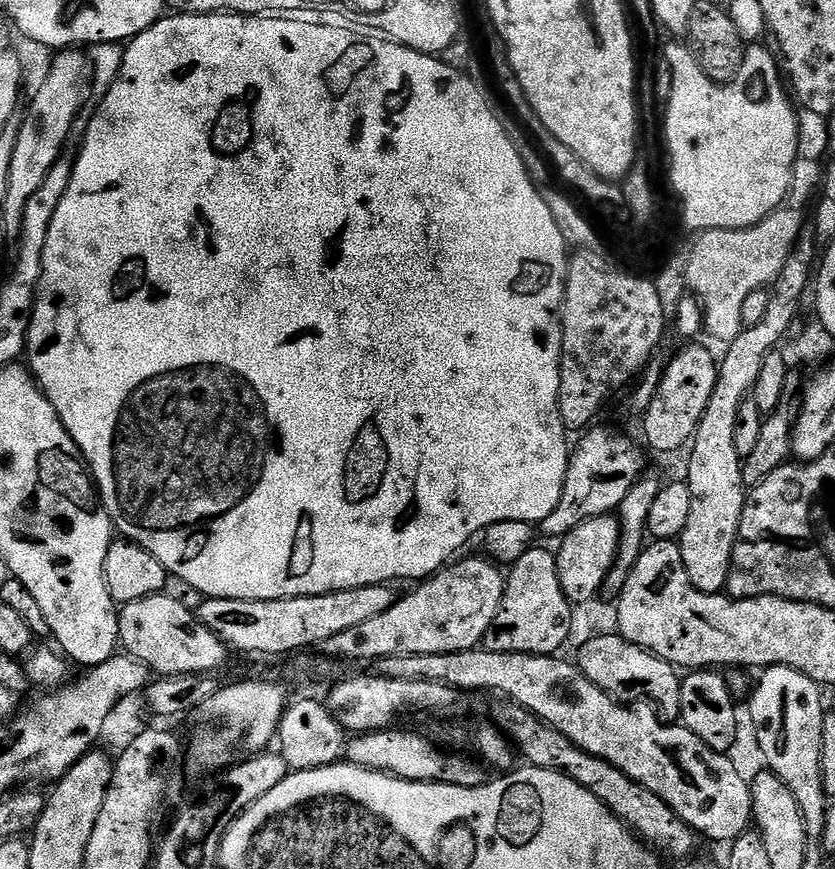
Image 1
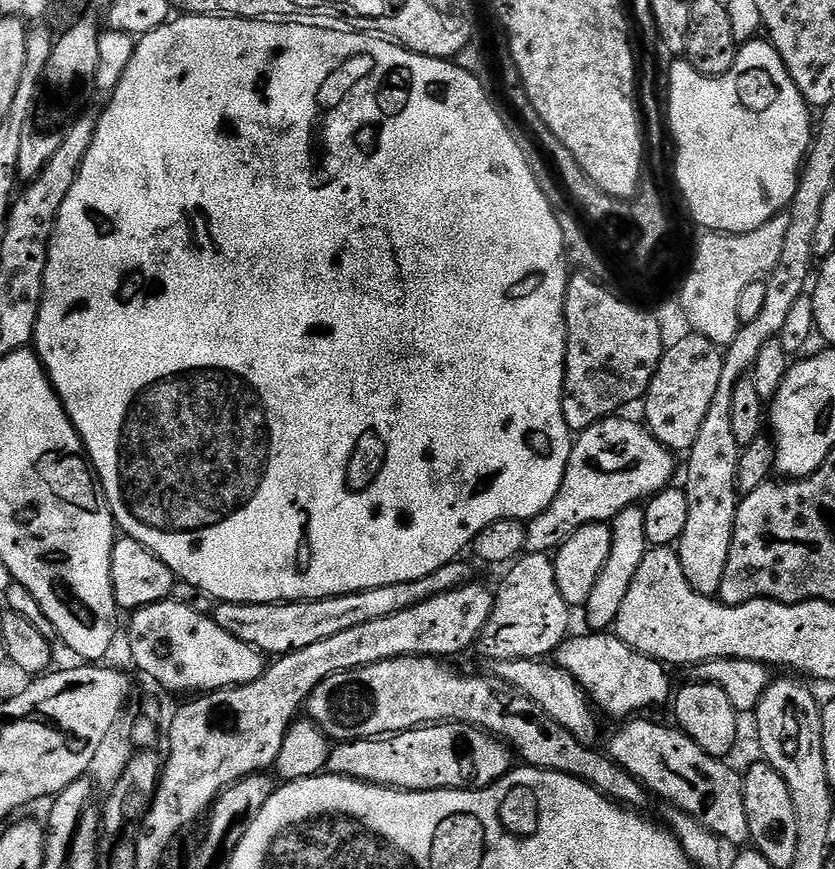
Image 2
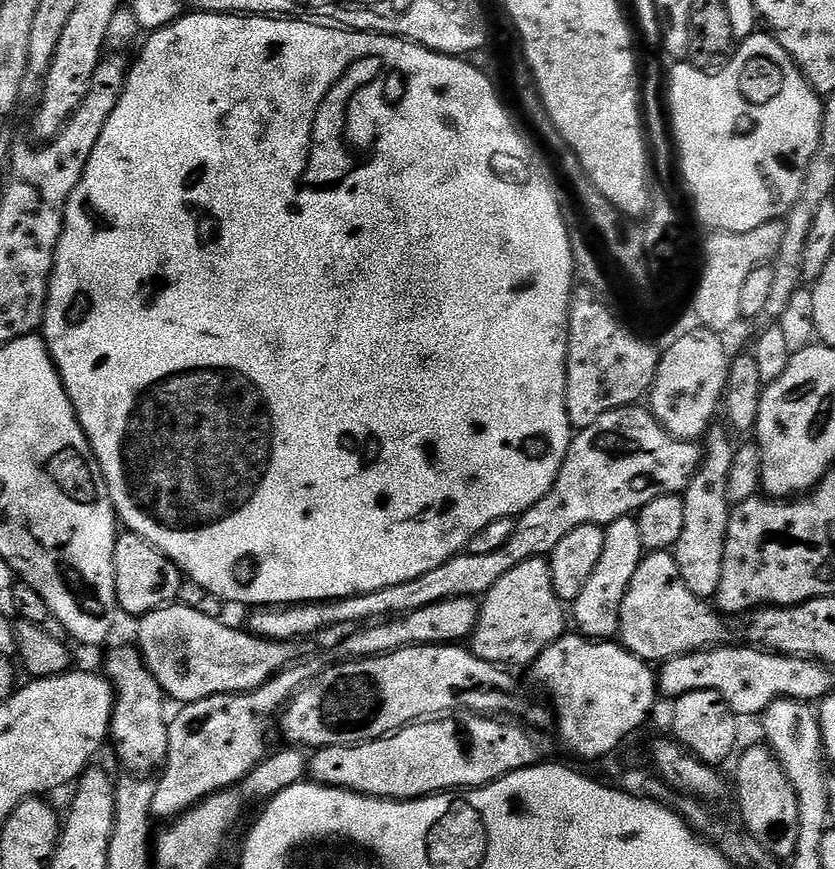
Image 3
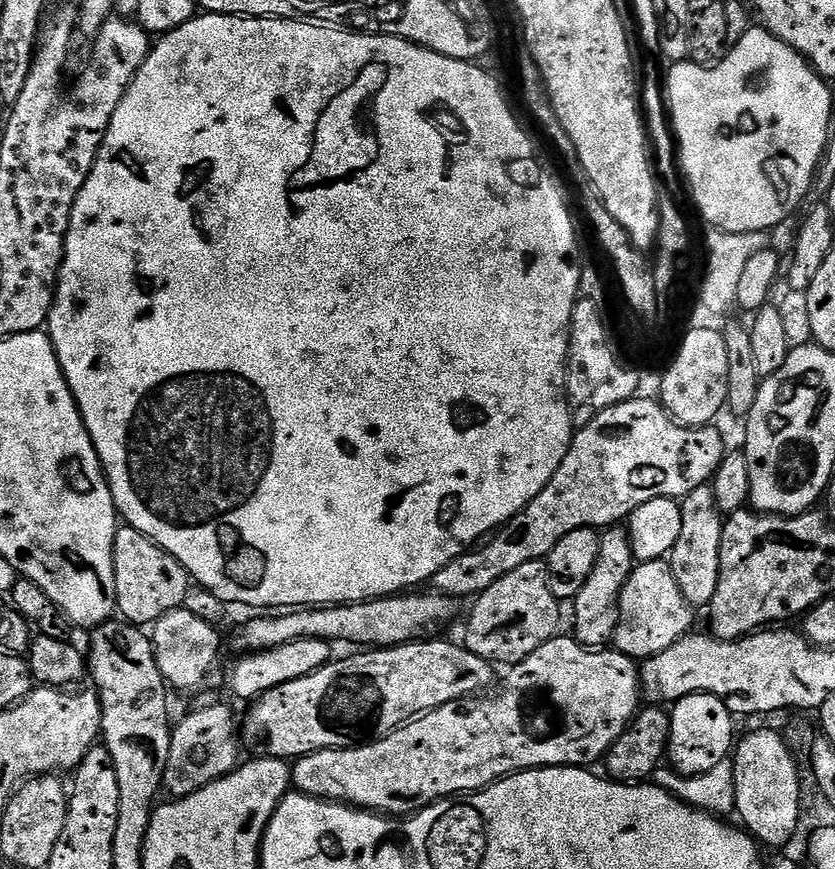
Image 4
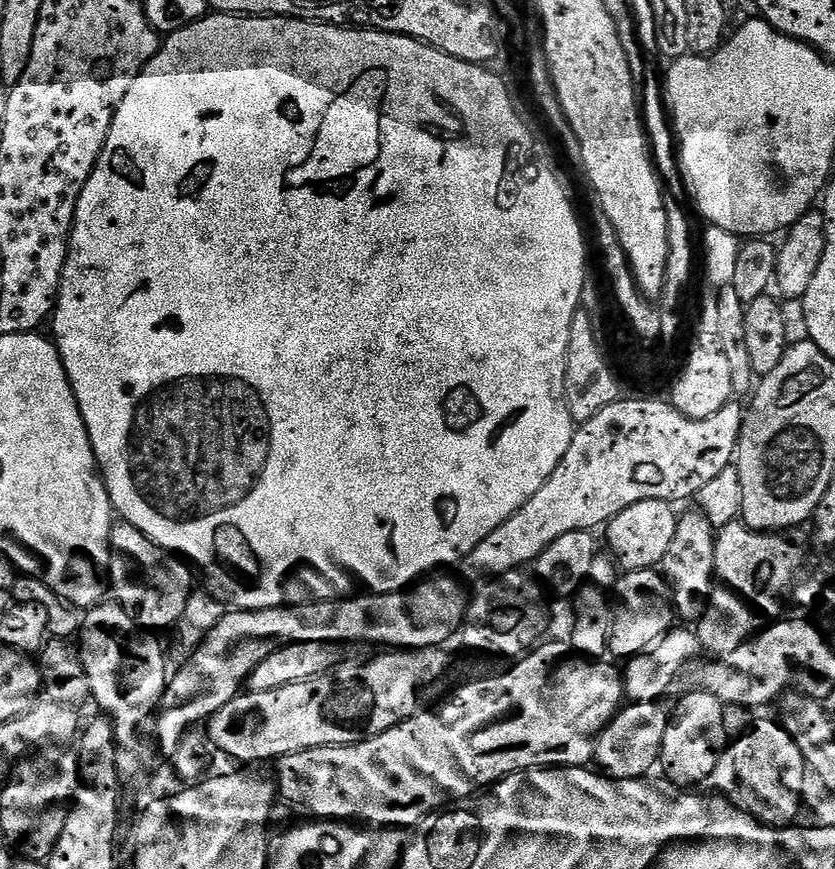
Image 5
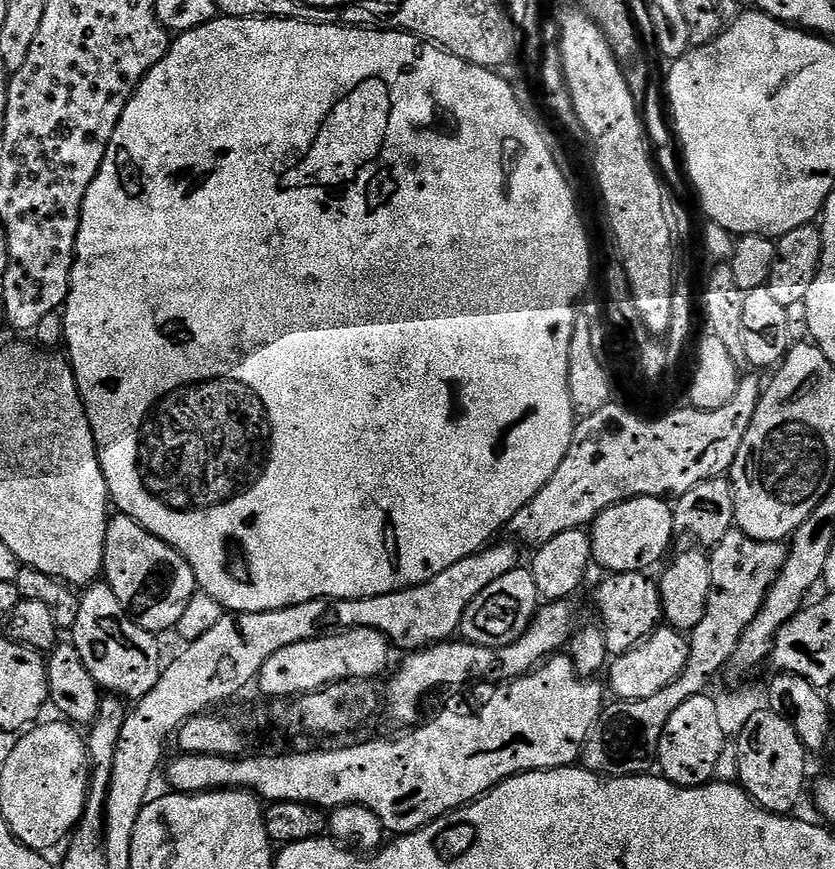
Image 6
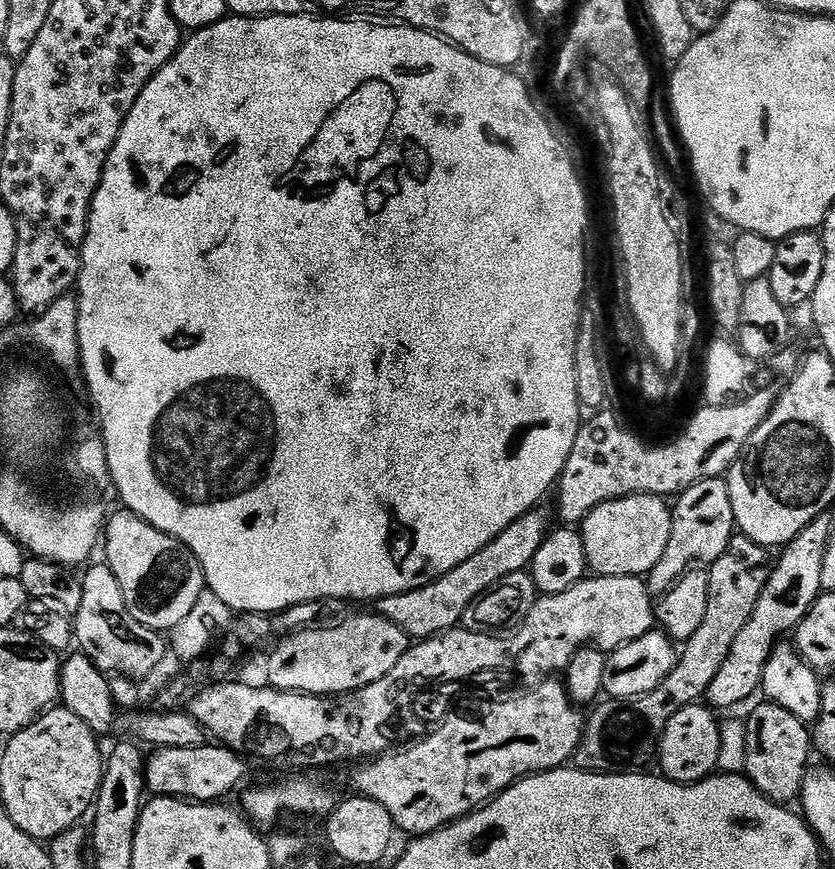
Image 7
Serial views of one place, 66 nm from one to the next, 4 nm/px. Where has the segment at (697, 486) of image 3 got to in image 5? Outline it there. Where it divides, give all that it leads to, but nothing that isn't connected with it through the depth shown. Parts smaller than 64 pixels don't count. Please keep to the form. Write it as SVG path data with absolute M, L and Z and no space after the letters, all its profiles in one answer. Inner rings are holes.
M692 510L679 517L674 530L674 539L664 555L662 575L668 583L668 592L672 596L675 615L684 622L698 622L706 614L712 585L716 583L714 570L714 550L716 549L717 529L713 528L703 514Z

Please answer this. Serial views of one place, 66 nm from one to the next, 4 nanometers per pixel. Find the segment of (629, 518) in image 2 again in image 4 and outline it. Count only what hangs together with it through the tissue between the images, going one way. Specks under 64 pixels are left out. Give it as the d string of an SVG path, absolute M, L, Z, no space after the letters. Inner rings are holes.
M613 526L603 529L598 542L598 562L594 562L594 570L590 570L586 586L578 590L575 600L570 604L573 612L572 620L576 623L574 638L585 648L600 650L613 643L620 617L620 595L633 567L634 557L627 527Z

